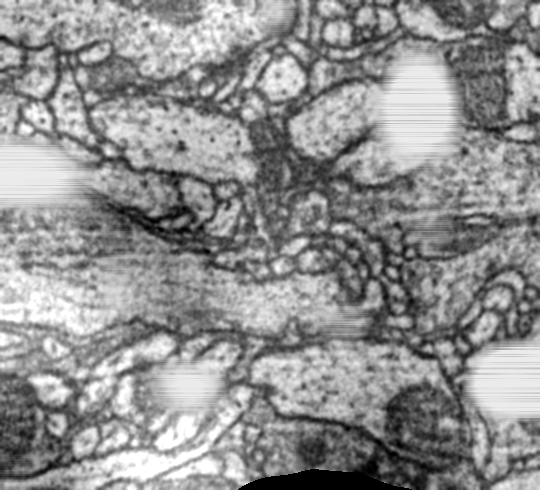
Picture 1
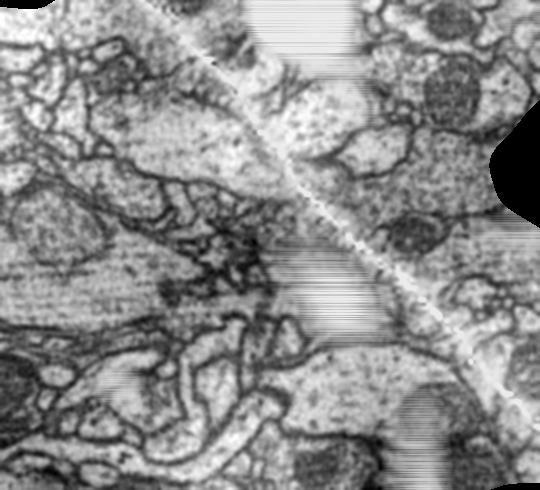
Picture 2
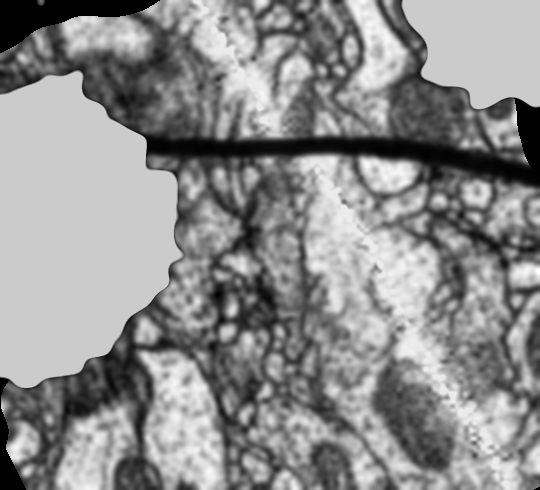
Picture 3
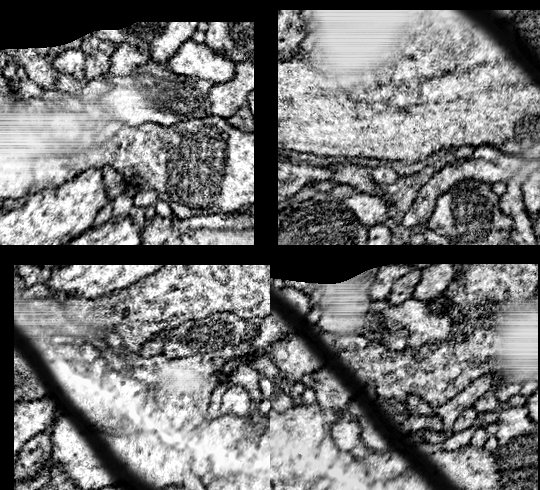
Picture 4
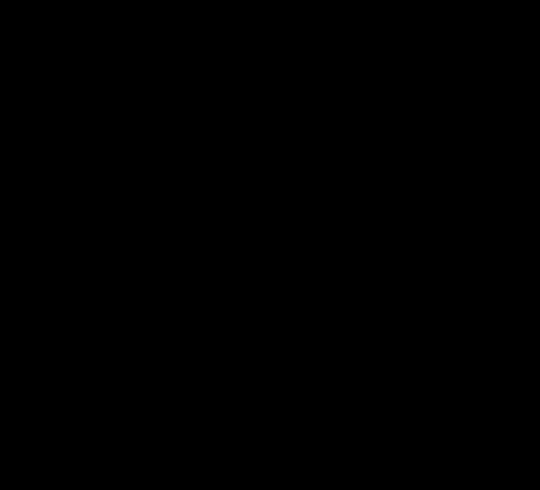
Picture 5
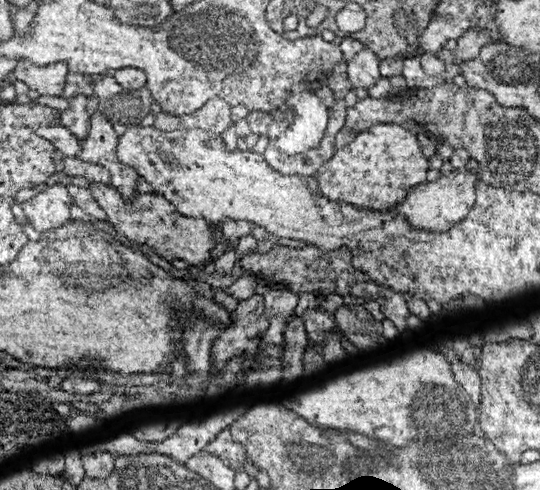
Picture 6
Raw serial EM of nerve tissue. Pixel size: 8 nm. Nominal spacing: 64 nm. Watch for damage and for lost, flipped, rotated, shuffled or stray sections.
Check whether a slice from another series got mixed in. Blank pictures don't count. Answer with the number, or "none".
none

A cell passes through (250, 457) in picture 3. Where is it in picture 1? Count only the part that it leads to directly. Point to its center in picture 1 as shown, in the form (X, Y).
(484, 330)

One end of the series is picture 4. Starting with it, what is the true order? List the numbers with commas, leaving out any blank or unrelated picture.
4, 1, 2, 6, 3

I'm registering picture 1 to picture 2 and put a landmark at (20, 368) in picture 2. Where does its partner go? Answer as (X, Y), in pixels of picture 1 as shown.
(26, 387)

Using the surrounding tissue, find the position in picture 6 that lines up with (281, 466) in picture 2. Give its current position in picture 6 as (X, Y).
(273, 452)

